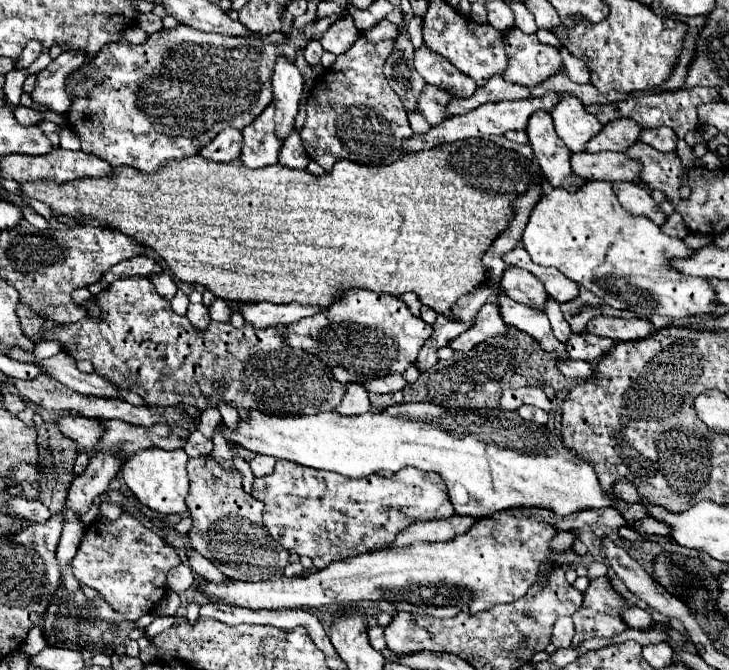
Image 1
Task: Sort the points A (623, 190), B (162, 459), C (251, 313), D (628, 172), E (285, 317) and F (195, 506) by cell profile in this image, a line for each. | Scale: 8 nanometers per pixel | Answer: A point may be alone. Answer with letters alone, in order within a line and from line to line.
A
B
C E
D
F

